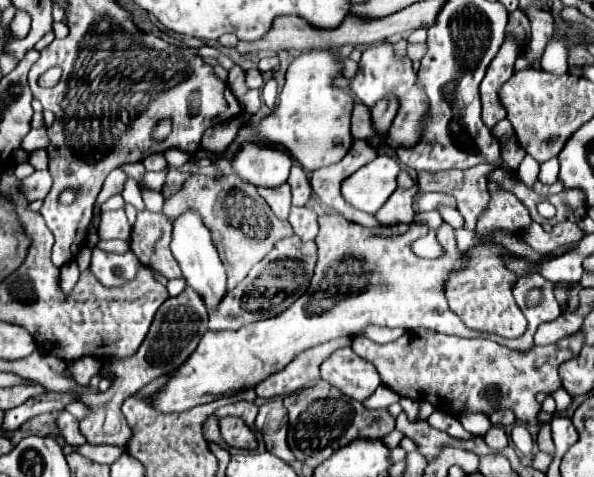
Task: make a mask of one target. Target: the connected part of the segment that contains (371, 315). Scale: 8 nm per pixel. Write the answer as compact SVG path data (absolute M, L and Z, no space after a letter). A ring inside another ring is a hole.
M325 214L319 218L319 236L315 238L317 248L319 248L319 260L315 266L315 274L311 278L309 290L297 298L285 312L281 312L275 318L269 320L261 320L261 322L253 322L249 326L243 326L235 332L221 332L221 334L213 334L207 332L197 350L189 356L189 362L185 362L183 366L179 366L169 382L165 384L165 388L161 388L161 392L157 392L153 396L153 406L157 406L157 410L161 412L183 412L187 408L211 402L215 398L223 398L223 396L231 396L243 388L255 386L257 382L261 382L261 378L267 378L279 370L283 370L297 354L301 354L303 350L307 350L309 346L317 346L321 342L339 338L339 336L357 336L359 330L363 330L367 324L379 324L379 326L387 326L387 328L431 328L437 330L441 334L453 334L453 336L461 336L461 338L489 338L495 340L501 346L513 348L513 350L527 350L533 346L533 334L537 330L537 326L545 320L555 320L561 316L561 306L555 298L555 304L541 304L537 308L527 308L525 306L525 296L519 296L519 280L513 284L513 294L515 294L515 302L521 308L521 312L527 318L527 332L517 338L517 340L507 340L501 338L497 334L487 334L487 332L477 332L467 328L461 318L449 310L447 306L447 298L445 298L445 282L449 278L451 272L461 270L463 260L467 256L467 252L461 252L457 248L457 240L455 240L455 230L443 222L435 234L441 242L441 246L447 250L447 254L439 260L423 260L417 258L411 252L411 242L425 236L429 232L427 226L411 222L411 224L393 224L393 226L377 226L377 228L365 228L357 222L349 222L345 220L345 216L341 214ZM353 258L359 262L359 274L353 272Z

